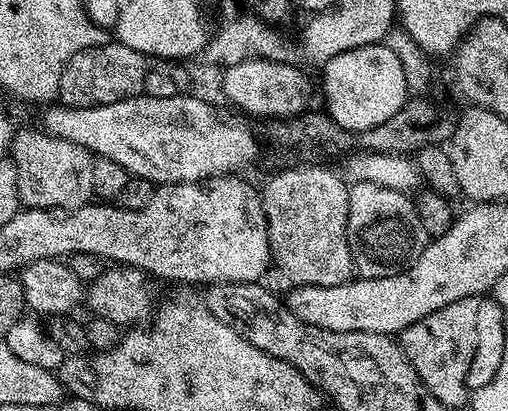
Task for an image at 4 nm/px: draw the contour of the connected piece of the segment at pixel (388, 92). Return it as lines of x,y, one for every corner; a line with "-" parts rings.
383,42
370,46
355,47
354,50
343,51
323,65
322,82
324,84
325,113
331,117
337,129
348,130
359,134
376,125
386,122
391,115
396,114
405,104
410,94
410,87
404,76
404,70
396,52

